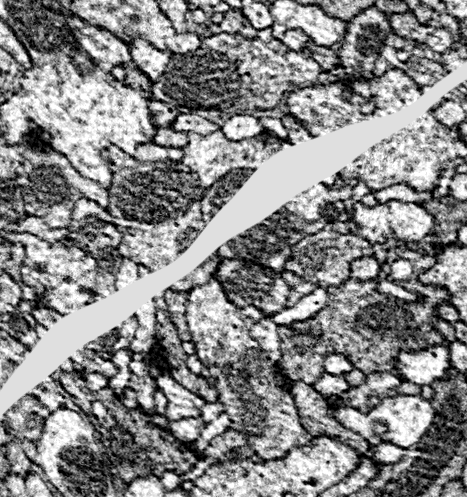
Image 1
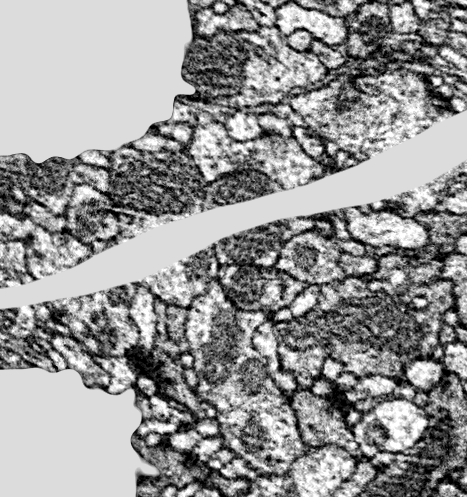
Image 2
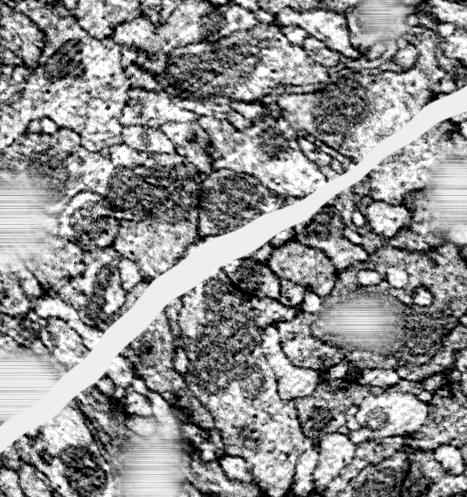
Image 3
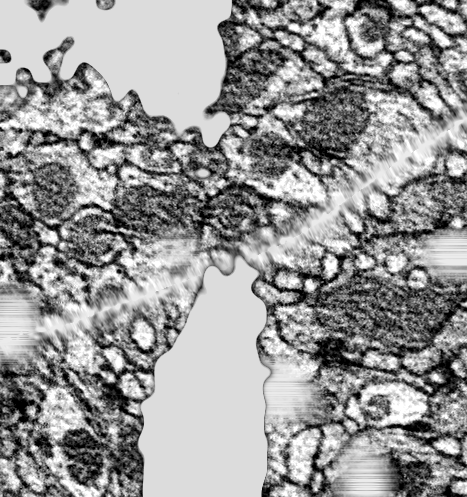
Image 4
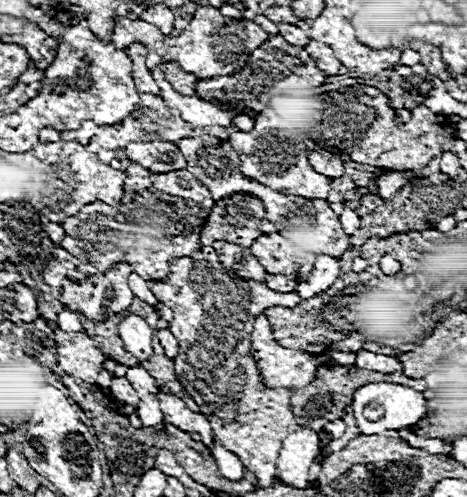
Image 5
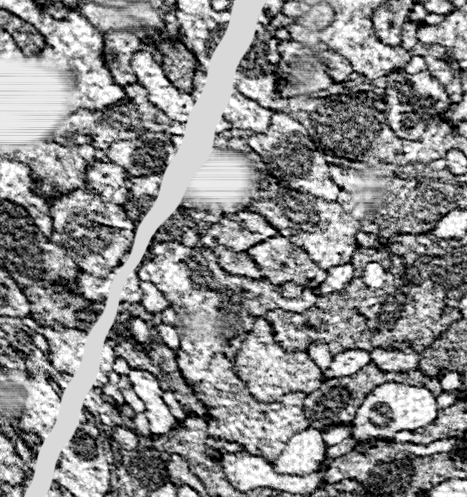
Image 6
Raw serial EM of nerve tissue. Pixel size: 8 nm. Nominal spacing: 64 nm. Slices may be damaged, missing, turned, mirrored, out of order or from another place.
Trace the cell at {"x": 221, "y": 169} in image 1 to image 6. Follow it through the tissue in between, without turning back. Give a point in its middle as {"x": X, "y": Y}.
{"x": 291, "y": 154}

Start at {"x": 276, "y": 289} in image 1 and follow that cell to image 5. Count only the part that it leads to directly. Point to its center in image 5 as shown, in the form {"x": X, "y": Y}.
{"x": 236, "y": 258}

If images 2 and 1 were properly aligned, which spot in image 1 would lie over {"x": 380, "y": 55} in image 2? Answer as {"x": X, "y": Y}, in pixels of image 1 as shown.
{"x": 379, "y": 60}

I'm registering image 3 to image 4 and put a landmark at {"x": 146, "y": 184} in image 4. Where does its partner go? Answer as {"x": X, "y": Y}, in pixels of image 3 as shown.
{"x": 141, "y": 165}

